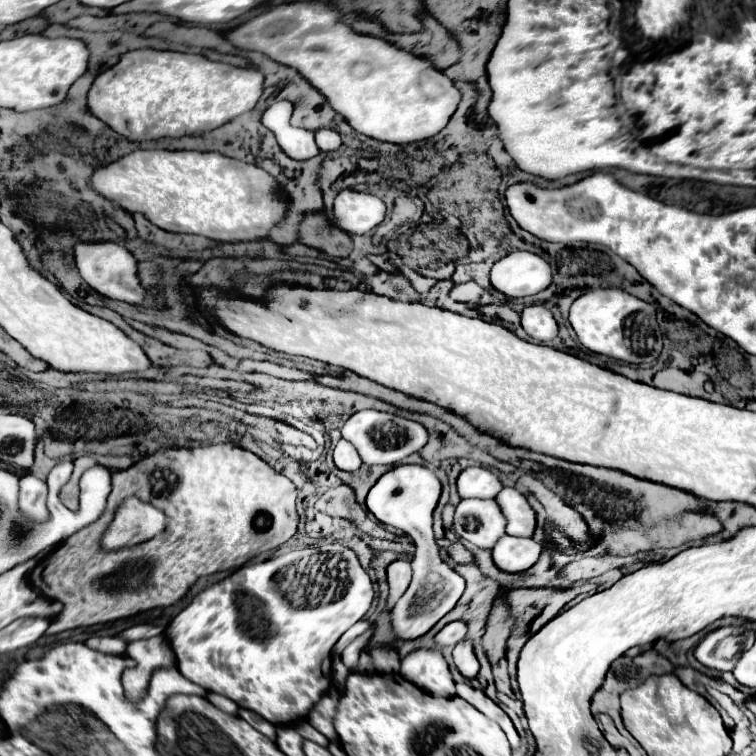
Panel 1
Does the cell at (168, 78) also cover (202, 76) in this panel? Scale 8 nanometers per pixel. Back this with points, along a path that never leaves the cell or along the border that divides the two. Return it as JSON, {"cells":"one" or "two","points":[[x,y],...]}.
{"cells":"one","points":[[187,81]]}

